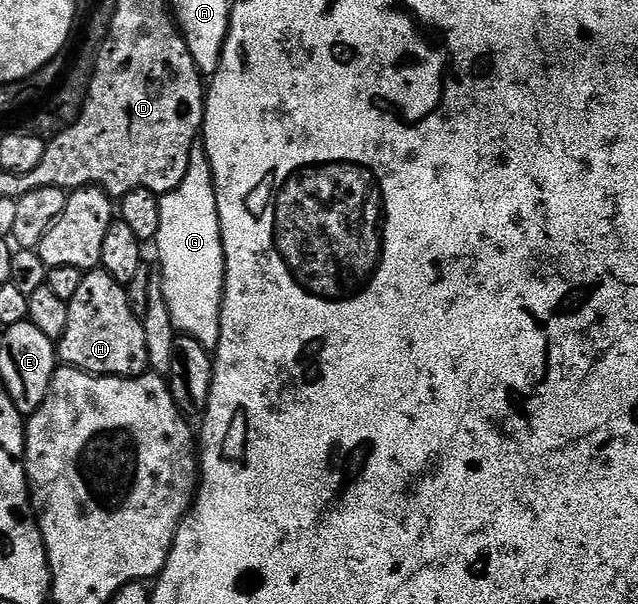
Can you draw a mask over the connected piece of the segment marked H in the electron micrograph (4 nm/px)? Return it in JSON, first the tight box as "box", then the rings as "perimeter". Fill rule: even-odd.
{"box":[57,268,148,378],"perimeter":[[[101,268],[84,273],[77,296],[67,303],[69,324],[57,340],[57,358],[87,374],[109,378],[137,378],[148,373],[145,328],[129,308],[126,289]]]}

